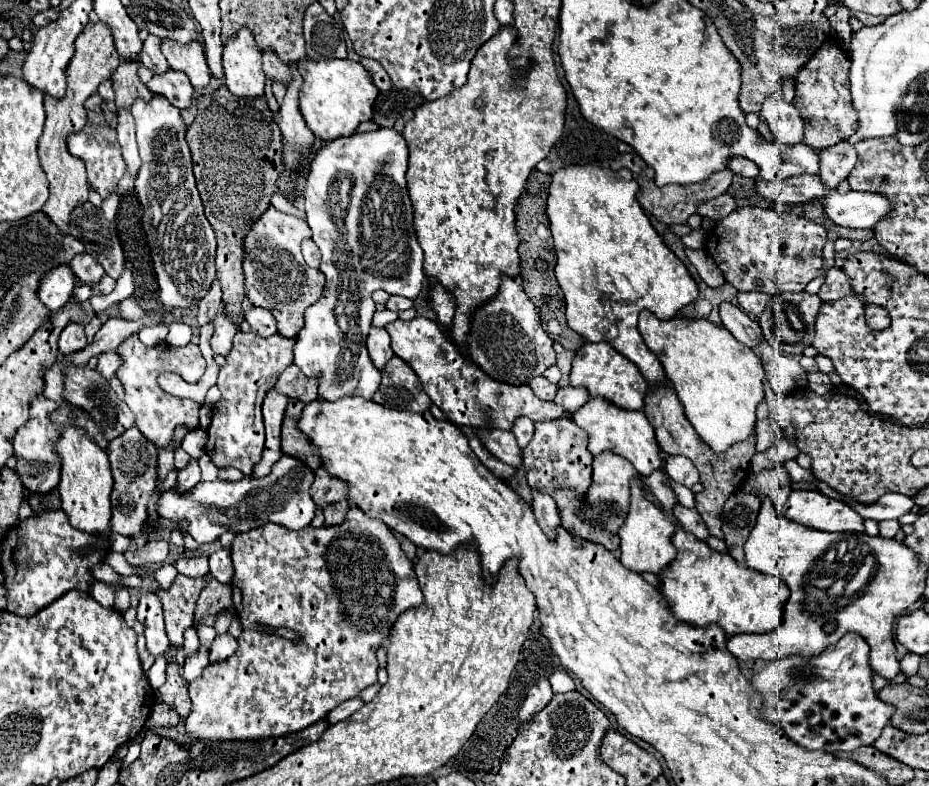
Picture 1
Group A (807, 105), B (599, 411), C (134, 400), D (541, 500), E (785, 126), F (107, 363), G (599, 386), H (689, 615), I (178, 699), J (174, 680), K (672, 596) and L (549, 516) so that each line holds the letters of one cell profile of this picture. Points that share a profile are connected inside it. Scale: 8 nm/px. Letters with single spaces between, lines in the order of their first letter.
A
B
C
D L
E
F
G
H K
I J

